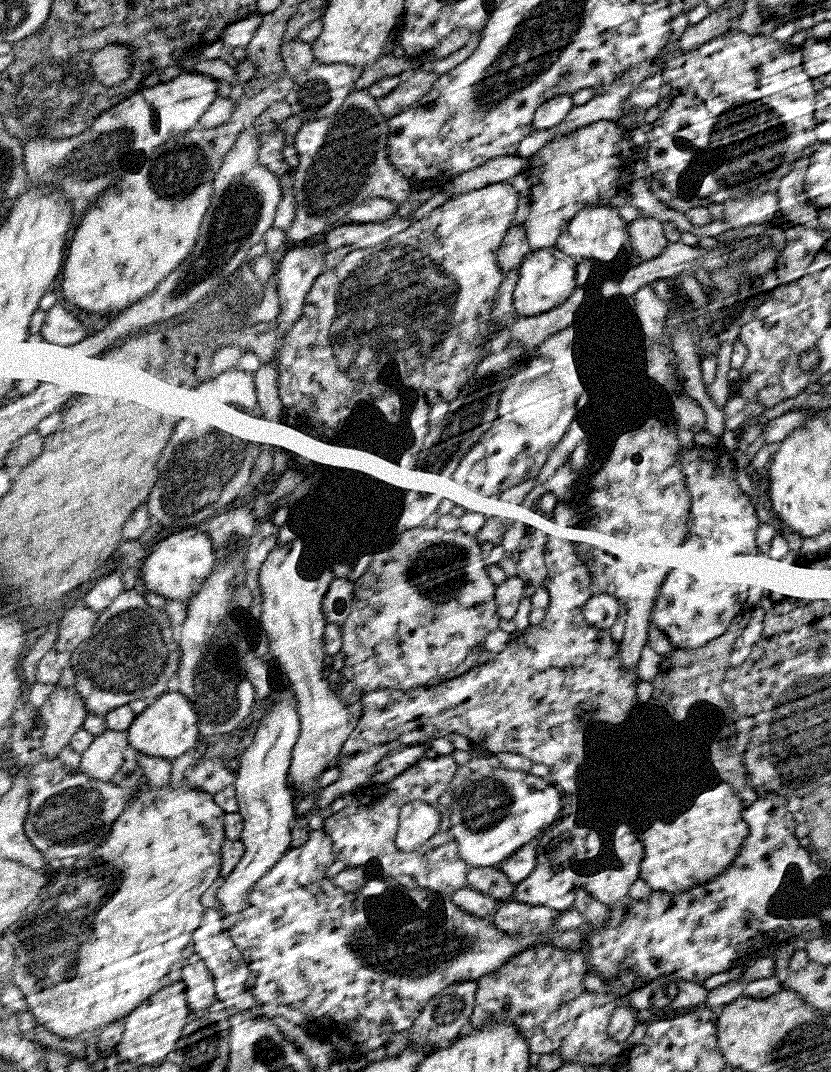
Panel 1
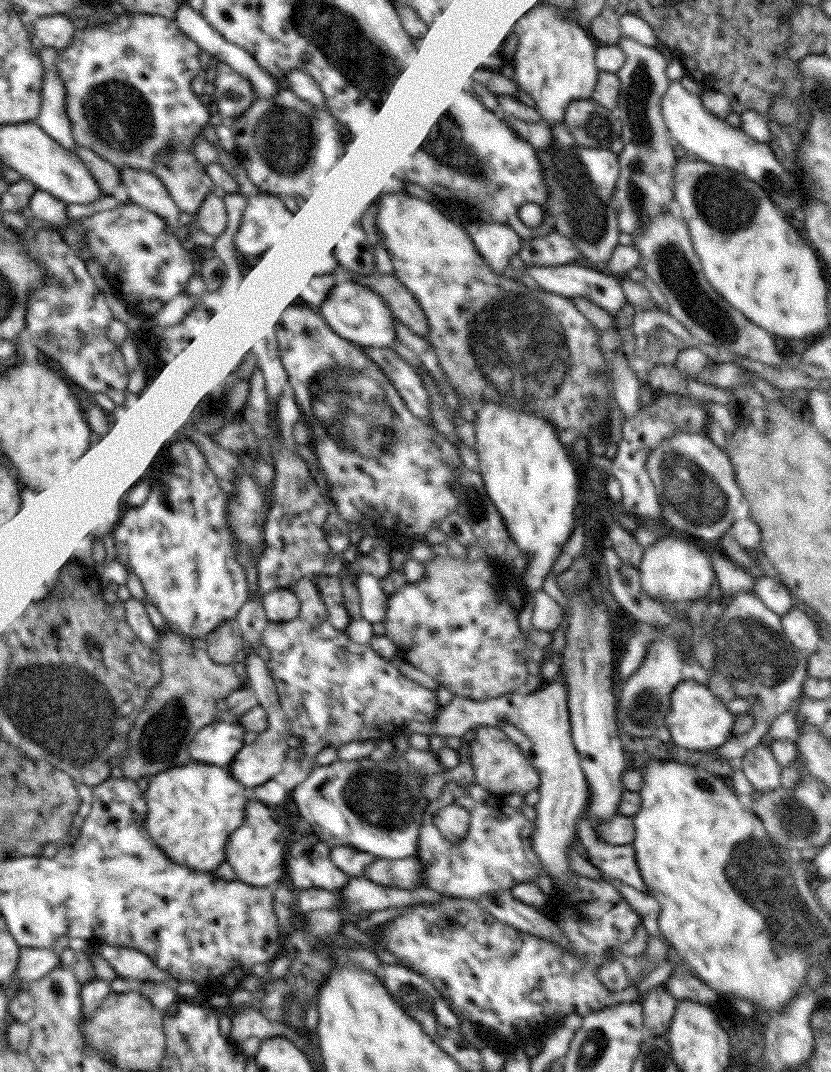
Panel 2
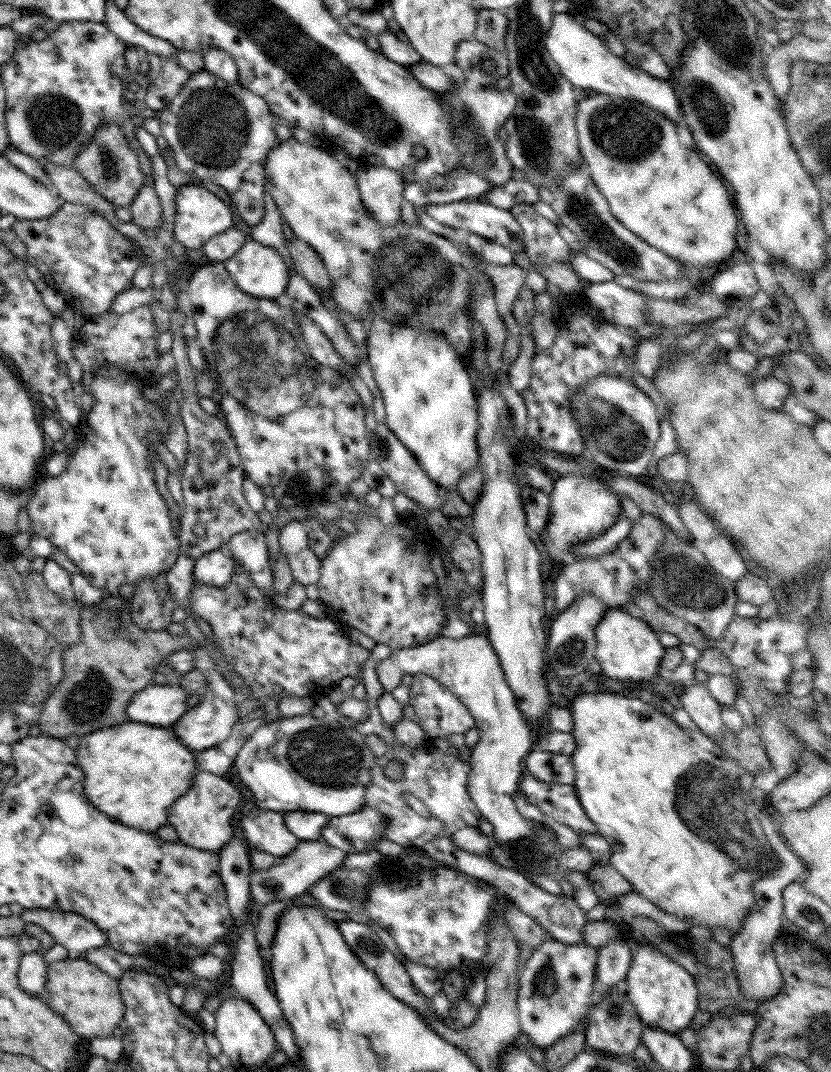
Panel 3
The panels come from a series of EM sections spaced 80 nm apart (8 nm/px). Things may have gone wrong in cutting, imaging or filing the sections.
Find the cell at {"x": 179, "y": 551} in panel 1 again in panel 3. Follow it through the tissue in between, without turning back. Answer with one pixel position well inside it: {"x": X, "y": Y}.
{"x": 582, "y": 508}

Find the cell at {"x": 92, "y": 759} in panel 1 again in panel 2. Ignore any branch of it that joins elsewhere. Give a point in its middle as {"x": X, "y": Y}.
{"x": 765, "y": 773}

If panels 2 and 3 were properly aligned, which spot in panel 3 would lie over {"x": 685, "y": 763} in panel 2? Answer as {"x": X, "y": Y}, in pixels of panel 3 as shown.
{"x": 624, "y": 700}

